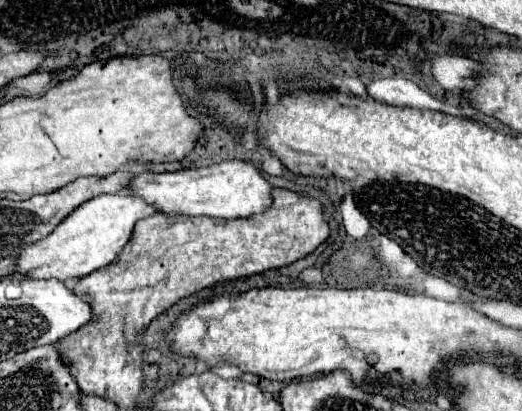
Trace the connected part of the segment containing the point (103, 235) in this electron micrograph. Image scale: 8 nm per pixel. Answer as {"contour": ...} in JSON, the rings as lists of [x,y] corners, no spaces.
{"contour":[[[103,193],[93,197],[93,201],[85,201],[79,205],[61,225],[55,227],[55,231],[45,237],[43,241],[37,241],[21,253],[17,259],[17,271],[31,279],[71,279],[71,277],[85,277],[105,265],[111,265],[117,261],[117,255],[121,247],[129,241],[133,227],[137,221],[147,219],[151,215],[157,215],[159,209],[155,205],[149,205],[145,199],[129,193]]]}

